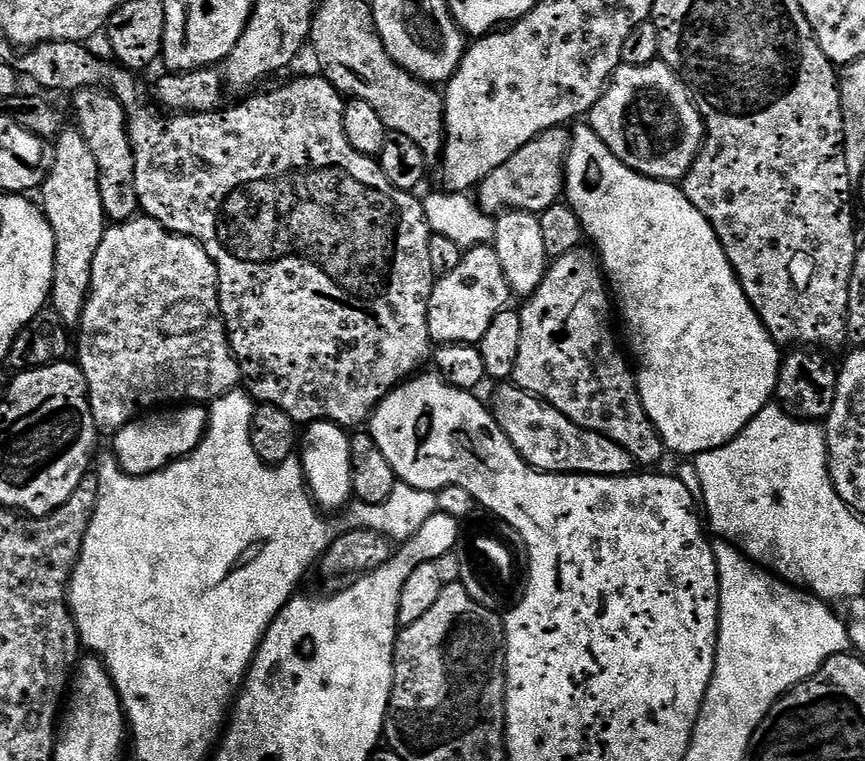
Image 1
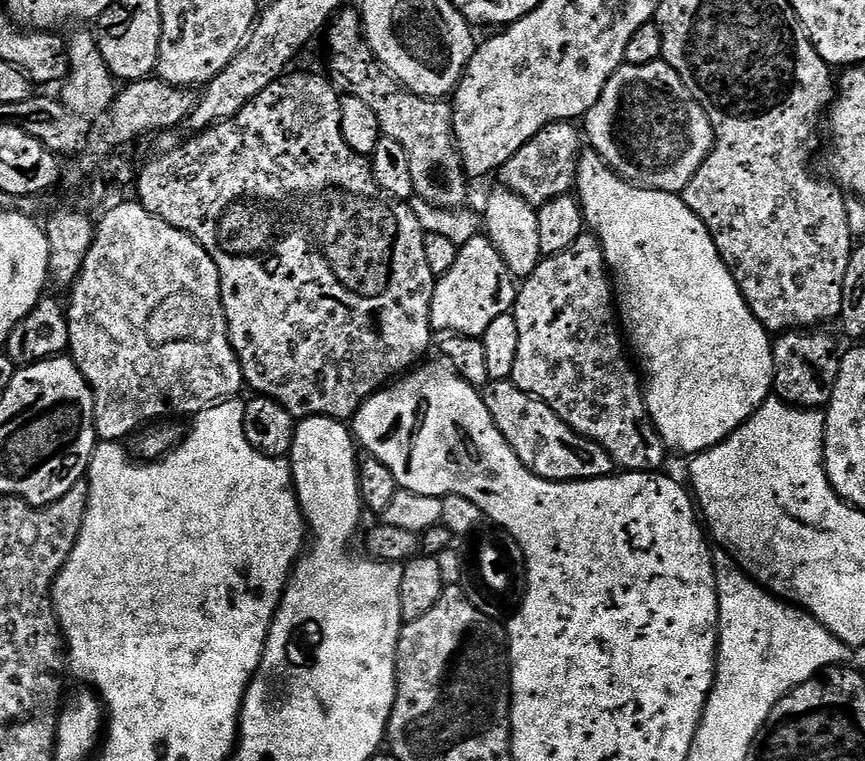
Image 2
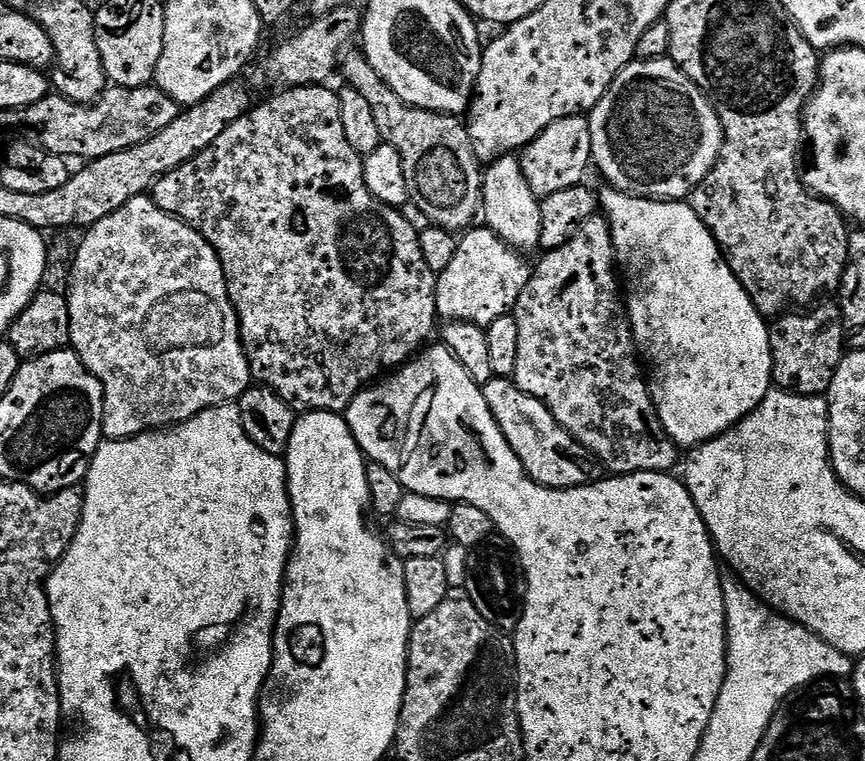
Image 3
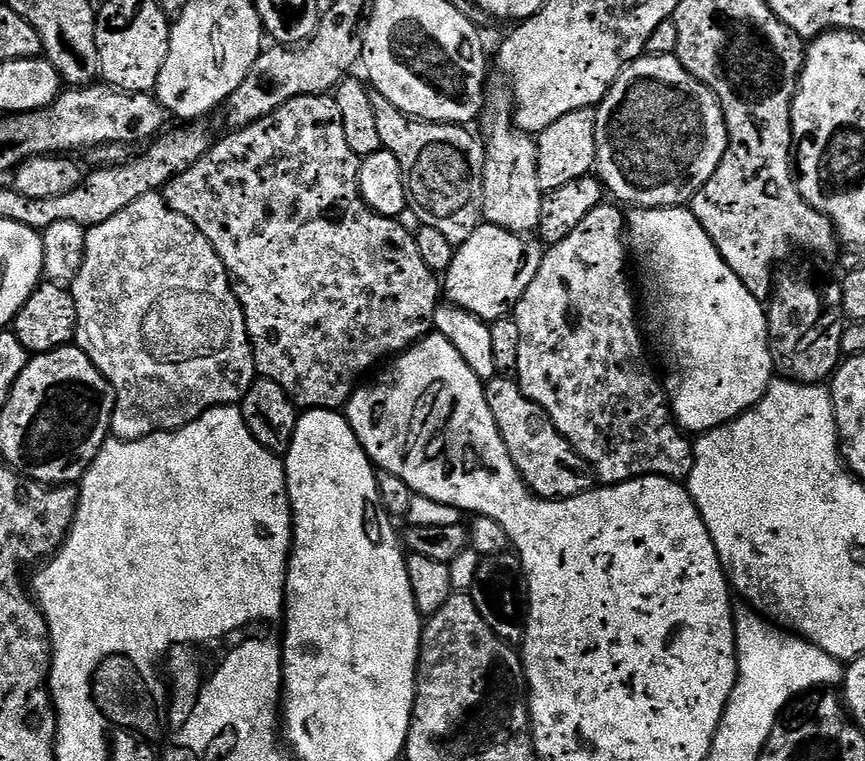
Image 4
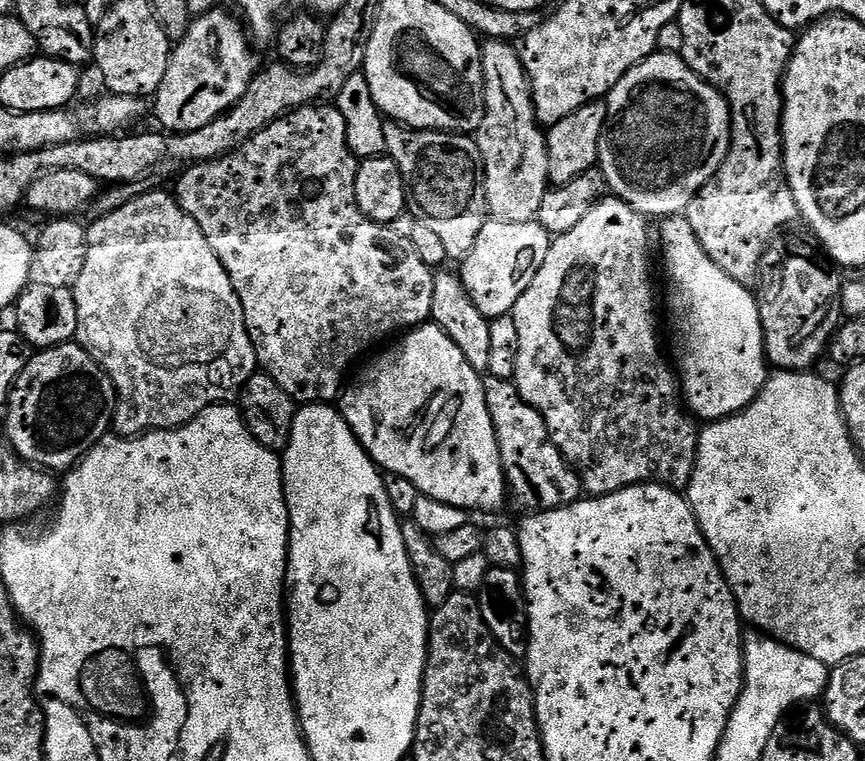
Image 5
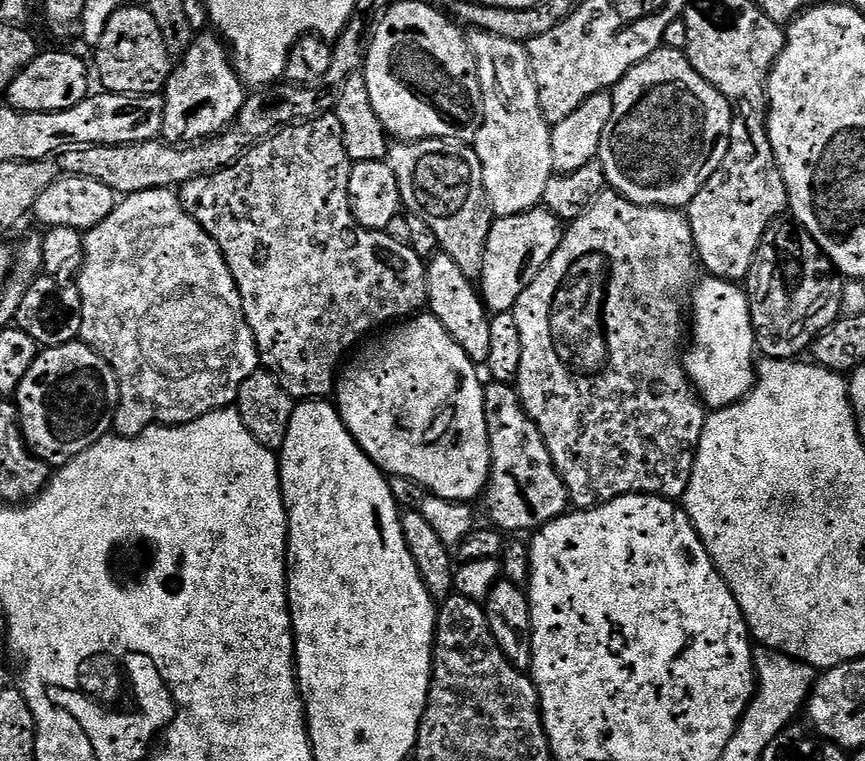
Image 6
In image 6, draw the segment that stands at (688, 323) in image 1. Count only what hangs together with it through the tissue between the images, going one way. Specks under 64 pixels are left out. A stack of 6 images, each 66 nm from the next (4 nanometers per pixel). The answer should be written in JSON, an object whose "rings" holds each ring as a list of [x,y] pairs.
{"rings":[[[707,278],[708,280],[701,279],[697,283],[696,287],[692,290],[690,297],[690,340],[696,343],[696,348],[692,348],[683,353],[682,359],[684,361],[684,369],[688,371],[688,376],[692,379],[692,386],[696,389],[701,400],[709,409],[715,410],[718,408],[728,408],[731,404],[737,404],[740,400],[743,400],[749,392],[752,391],[752,387],[756,385],[756,370],[758,360],[758,349],[756,347],[756,331],[752,325],[752,308],[748,305],[748,294],[743,287],[740,288],[739,283],[733,282],[728,278]]]}

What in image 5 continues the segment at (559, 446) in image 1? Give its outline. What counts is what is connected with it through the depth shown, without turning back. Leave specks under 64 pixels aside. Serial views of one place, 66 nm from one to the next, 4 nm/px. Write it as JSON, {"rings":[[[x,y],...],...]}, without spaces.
{"rings":[[[488,376],[484,380],[484,393],[496,431],[506,488],[511,499],[513,496],[522,507],[528,508],[524,510],[529,513],[549,512],[581,499],[580,475],[566,462],[558,446],[554,446],[542,414],[538,414],[534,406],[521,398],[515,383],[512,380]]]}

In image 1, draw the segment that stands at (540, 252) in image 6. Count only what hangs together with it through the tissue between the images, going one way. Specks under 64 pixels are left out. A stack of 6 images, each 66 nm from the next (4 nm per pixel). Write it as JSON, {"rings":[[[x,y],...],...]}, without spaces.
{"rings":[[[495,247],[467,249],[462,262],[458,262],[458,267],[433,283],[428,303],[429,341],[440,346],[479,345],[490,322],[494,322],[494,318],[498,318],[498,314],[509,307],[508,300],[510,301],[511,296],[512,291],[506,282],[506,274],[502,274],[502,262],[498,262]]]}

